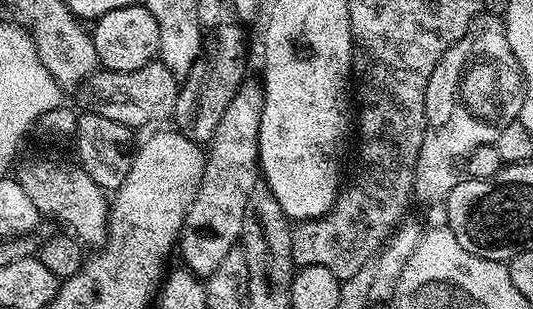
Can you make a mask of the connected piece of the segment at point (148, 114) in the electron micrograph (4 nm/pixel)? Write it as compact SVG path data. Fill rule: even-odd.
M160 61L143 65L143 69L135 69L131 73L98 69L89 76L83 87L86 97L93 102L90 104L107 109L111 121L119 121L134 129L145 127L148 123L164 124L161 122L168 120L175 109L178 90L178 76L173 75L171 69Z

